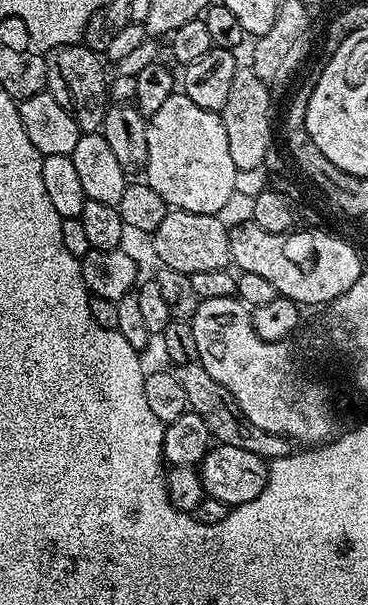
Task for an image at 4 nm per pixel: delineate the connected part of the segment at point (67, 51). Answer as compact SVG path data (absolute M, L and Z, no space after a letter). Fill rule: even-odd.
M82 42L48 48L45 55L47 58L46 91L50 92L53 98L57 98L57 102L61 102L65 110L69 110L69 114L77 122L80 133L100 131L109 107L107 72L103 69L104 57Z

